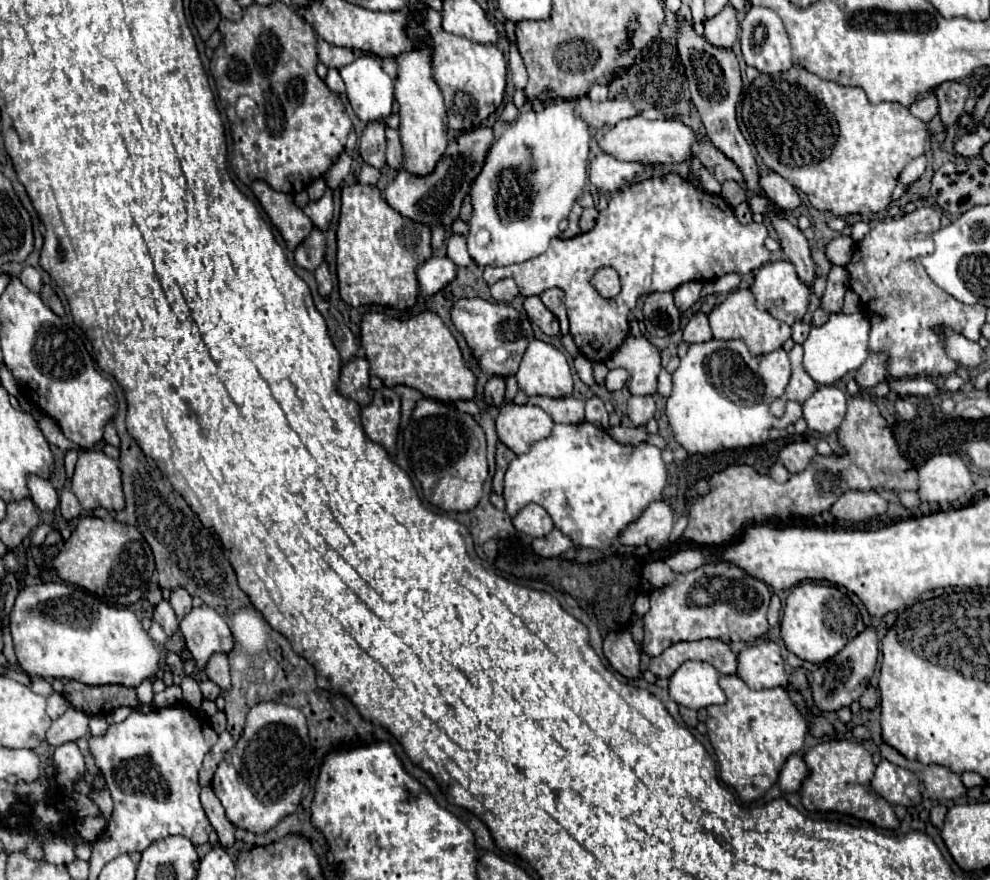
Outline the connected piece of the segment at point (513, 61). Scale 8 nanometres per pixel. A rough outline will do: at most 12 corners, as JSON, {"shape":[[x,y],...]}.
{"shape":[[514,42],[510,46],[510,70],[516,88],[524,90],[528,74]]}

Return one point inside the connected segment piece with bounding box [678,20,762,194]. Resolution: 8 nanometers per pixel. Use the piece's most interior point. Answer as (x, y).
(713, 73)

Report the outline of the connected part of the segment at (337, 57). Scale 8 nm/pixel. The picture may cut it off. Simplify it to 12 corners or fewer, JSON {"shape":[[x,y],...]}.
{"shape":[[318,36],[318,62],[340,70],[354,60],[352,50],[328,46]]}

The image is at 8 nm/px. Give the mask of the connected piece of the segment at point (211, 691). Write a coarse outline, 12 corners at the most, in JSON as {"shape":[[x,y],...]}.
{"shape":[[202,680],[202,690],[206,700],[216,700],[220,688],[212,680]]}

